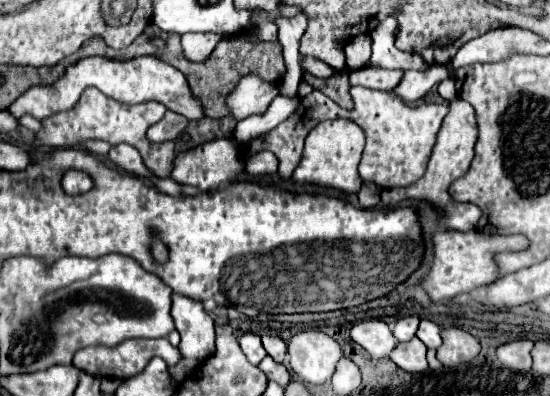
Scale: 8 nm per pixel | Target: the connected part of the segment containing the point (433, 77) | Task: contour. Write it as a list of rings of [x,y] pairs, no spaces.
[[[432,66],[428,68],[428,72],[416,72],[416,70],[406,70],[400,84],[396,86],[394,94],[404,100],[406,104],[416,102],[420,98],[424,98],[424,94],[436,84],[442,82],[450,76],[448,66]]]

